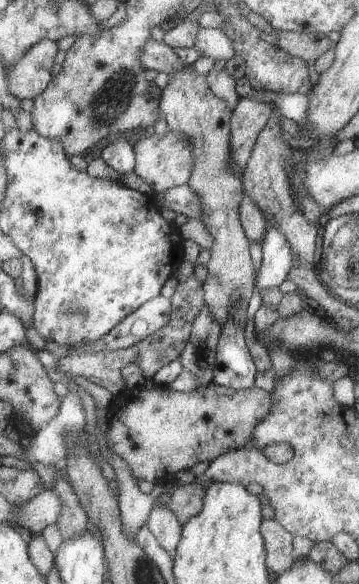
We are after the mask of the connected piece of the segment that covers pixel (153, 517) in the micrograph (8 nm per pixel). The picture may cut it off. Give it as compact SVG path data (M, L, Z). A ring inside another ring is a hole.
M164 504L154 506L146 526L154 534L160 546L164 550L168 550L173 556L176 546L178 546L178 542L182 538L182 525L178 522L178 518L172 514L172 510L168 510Z

